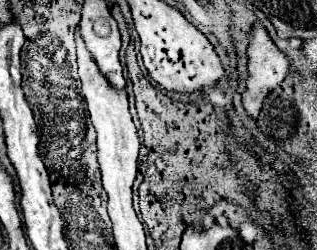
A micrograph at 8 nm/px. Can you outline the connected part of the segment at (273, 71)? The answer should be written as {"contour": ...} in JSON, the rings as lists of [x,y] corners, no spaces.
{"contour":[[[254,24],[248,36],[248,80],[242,92],[242,106],[246,114],[256,120],[262,102],[288,74],[288,60],[268,38],[262,24]]]}

